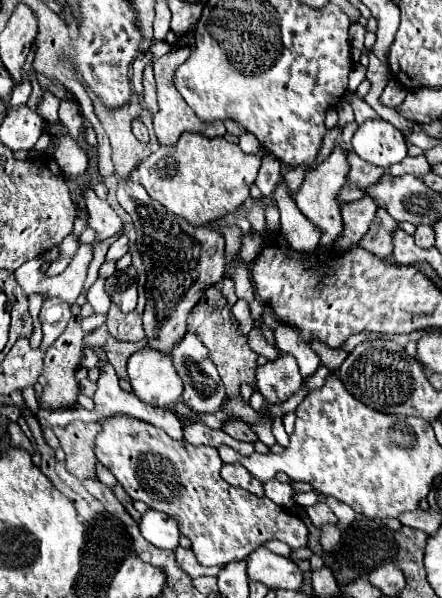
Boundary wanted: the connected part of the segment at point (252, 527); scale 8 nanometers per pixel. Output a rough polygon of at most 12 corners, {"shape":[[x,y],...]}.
{"shape":[[112,417],[94,453],[200,565],[308,527],[220,477],[216,447]]}

